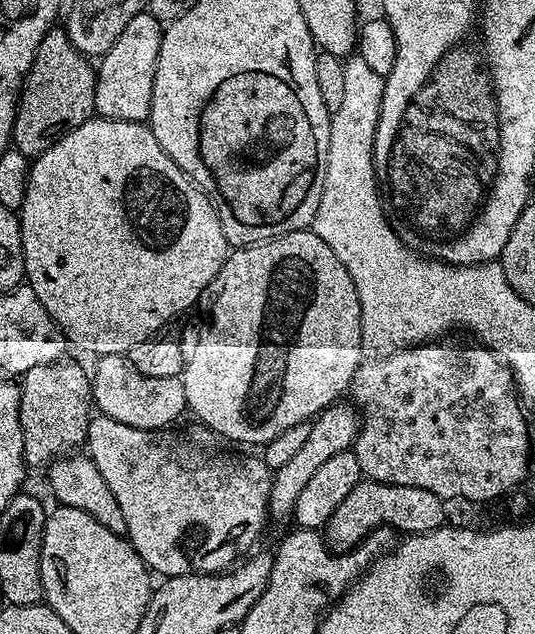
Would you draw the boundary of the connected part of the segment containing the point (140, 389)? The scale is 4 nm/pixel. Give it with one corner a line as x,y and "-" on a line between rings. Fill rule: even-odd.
104,355
97,360
92,367
92,386
94,388
94,407
112,421
120,421
120,425
132,425
132,429
144,429
145,431
160,431
169,428
178,418
182,411
187,410
186,398
184,397
184,385
179,377
144,377
135,369
126,355

